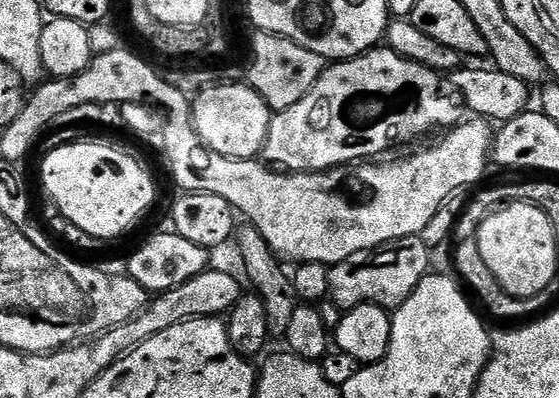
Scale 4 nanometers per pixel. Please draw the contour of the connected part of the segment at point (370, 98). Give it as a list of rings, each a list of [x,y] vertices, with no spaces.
[[[374,48],[358,58],[346,58],[326,65],[311,92],[307,92],[299,104],[276,111],[269,120],[263,158],[266,163],[286,172],[345,168],[362,160],[376,159],[381,156],[376,154],[391,149],[396,142],[413,142],[420,134],[436,126],[452,128],[462,121],[461,110],[462,103],[437,71],[423,64],[415,64],[415,60],[407,60],[394,50]]]

